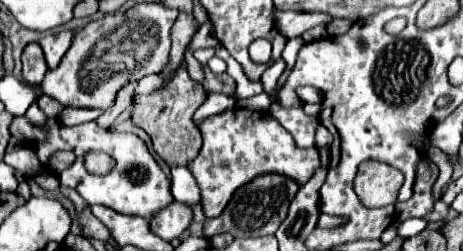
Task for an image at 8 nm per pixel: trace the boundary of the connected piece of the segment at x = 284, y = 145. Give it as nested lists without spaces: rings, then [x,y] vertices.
[[[228,109],[206,117],[198,129],[202,133],[202,149],[188,163],[188,169],[200,185],[206,217],[218,217],[232,199],[232,193],[262,173],[284,173],[304,185],[314,169],[320,167],[316,147],[298,149],[292,135],[268,111]]]

